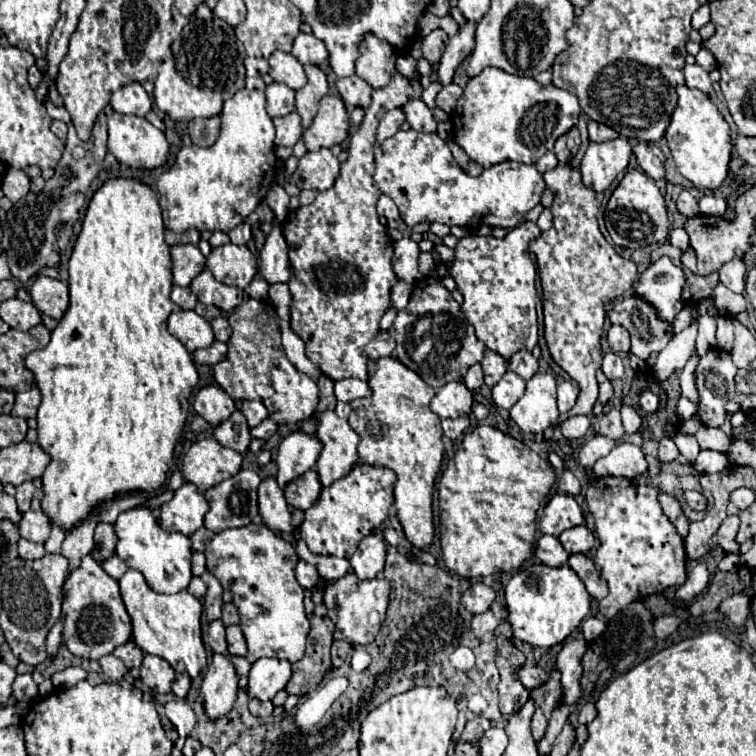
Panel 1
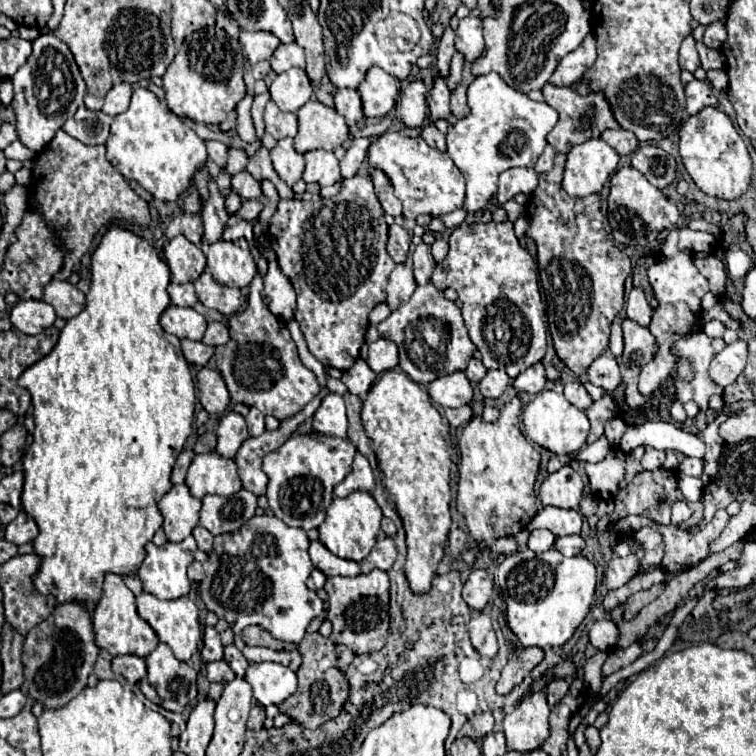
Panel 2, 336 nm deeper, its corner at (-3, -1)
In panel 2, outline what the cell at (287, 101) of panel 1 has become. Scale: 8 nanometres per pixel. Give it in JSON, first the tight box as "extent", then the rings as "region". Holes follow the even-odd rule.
{"extent":[269,67,313,113],"region":[[[291,67],[289,71],[275,77],[269,93],[281,111],[295,113],[313,97],[313,85],[311,79],[305,75],[305,69]]]}

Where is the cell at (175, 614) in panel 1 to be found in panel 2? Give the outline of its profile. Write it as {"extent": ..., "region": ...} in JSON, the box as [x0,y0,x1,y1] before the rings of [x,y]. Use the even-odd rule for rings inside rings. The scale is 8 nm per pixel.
{"extent":[137,591,201,661],"region":[[[143,591],[137,597],[137,611],[155,629],[155,633],[159,635],[159,641],[167,643],[171,647],[171,651],[175,653],[175,657],[179,661],[189,661],[191,655],[197,653],[199,641],[201,641],[201,625],[199,625],[199,611],[195,607],[195,603],[189,601],[189,597],[179,597],[173,601],[161,601],[155,595]]]}

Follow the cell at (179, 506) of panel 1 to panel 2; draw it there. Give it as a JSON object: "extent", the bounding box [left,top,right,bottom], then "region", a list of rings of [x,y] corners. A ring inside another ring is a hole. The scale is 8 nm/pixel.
{"extent":[159,483,201,541],"region":[[[185,483],[173,485],[159,501],[159,511],[163,515],[163,531],[167,541],[183,541],[191,535],[193,527],[199,523],[201,501],[191,497]]]}

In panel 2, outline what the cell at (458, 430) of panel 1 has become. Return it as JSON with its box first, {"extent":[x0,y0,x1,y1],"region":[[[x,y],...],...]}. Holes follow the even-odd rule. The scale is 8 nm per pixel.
{"extent":[445,405,471,427],"region":[[[463,405],[463,407],[457,407],[457,409],[445,409],[445,417],[447,421],[453,425],[453,427],[461,427],[465,423],[469,423],[471,419],[471,407],[469,405]]]}

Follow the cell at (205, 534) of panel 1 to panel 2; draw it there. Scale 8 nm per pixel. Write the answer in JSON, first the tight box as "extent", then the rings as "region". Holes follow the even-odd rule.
{"extent":[193,527,213,553],"region":[[[195,527],[193,529],[193,537],[195,537],[195,541],[197,541],[197,547],[199,547],[199,551],[205,551],[205,553],[209,553],[211,549],[213,549],[213,535],[209,533],[209,531],[205,531],[203,527]]]}

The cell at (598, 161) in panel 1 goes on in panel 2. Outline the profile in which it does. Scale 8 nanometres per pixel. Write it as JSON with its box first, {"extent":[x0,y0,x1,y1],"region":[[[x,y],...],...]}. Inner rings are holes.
{"extent":[563,139,619,197],"region":[[[591,139],[567,153],[563,187],[573,197],[599,193],[617,169],[619,155],[603,139]]]}

